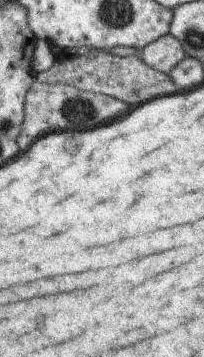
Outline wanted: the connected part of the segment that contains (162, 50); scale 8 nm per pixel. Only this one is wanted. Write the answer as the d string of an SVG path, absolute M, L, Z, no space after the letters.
M167 33L158 37L151 44L147 44L140 53L139 57L150 66L153 66L161 73L169 73L170 69L177 65L185 57L182 43L175 37Z

